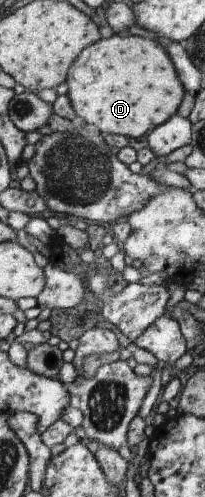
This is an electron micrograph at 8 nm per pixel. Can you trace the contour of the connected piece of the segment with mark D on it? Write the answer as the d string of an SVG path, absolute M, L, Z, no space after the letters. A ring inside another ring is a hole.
M114 33L110 38L100 39L82 50L73 63L66 82L67 96L78 120L102 133L127 138L142 137L168 122L179 110L185 97L180 75L162 43L128 33Z

